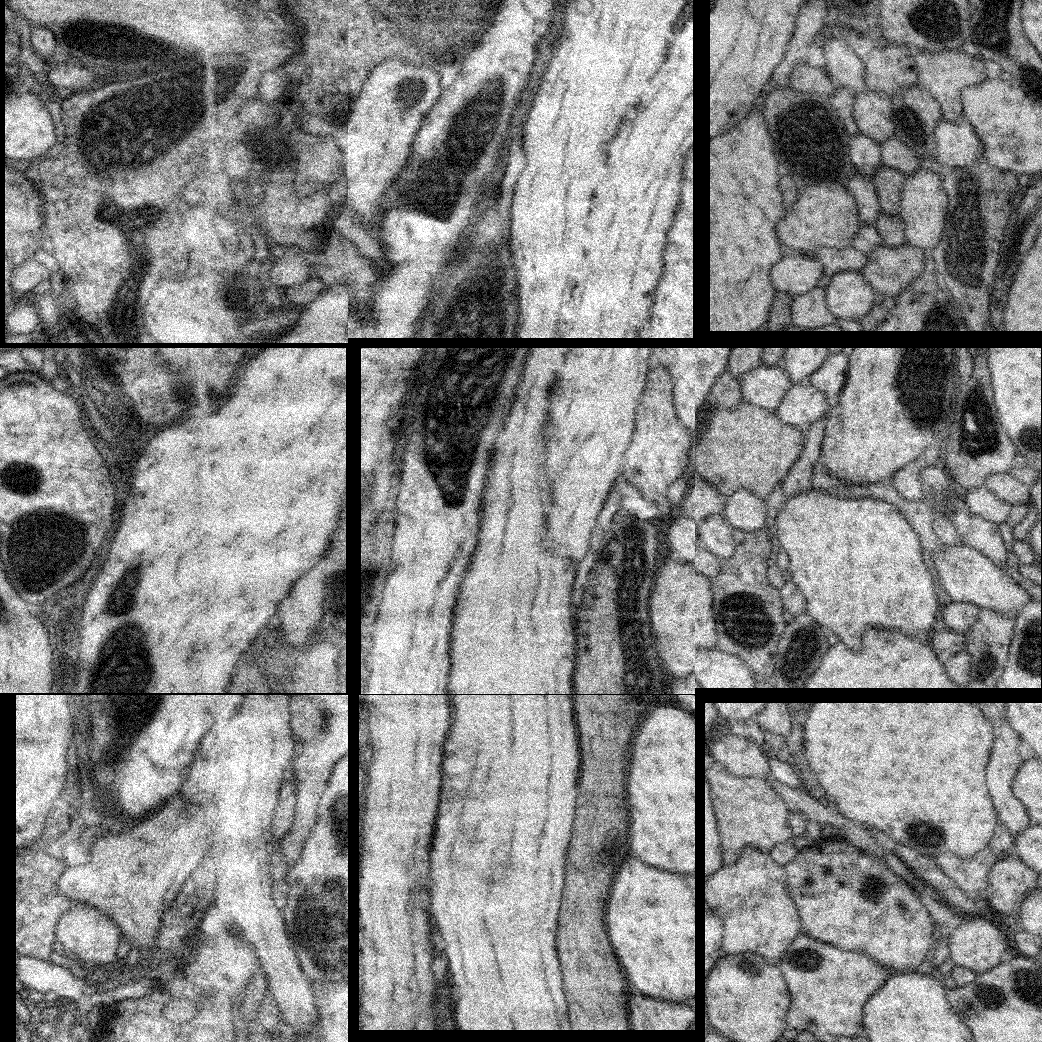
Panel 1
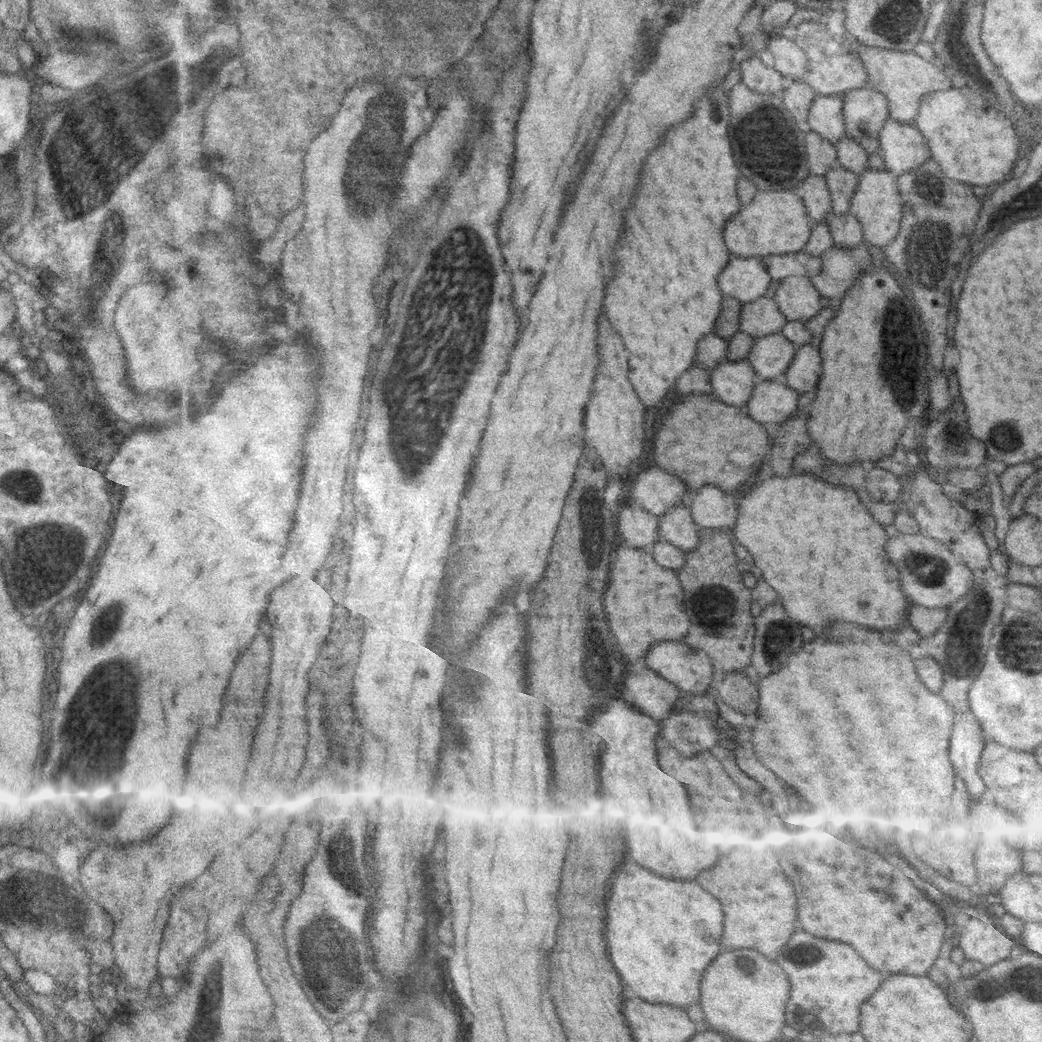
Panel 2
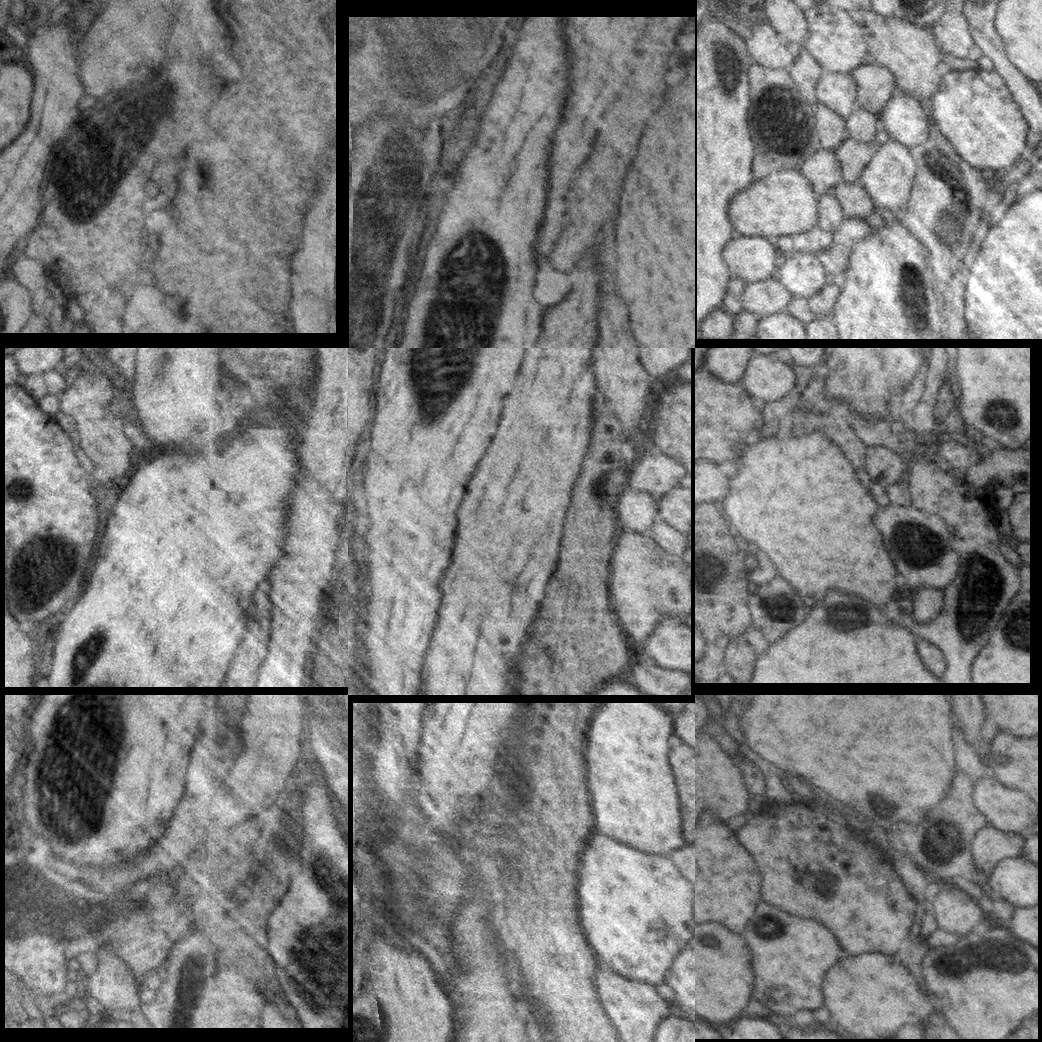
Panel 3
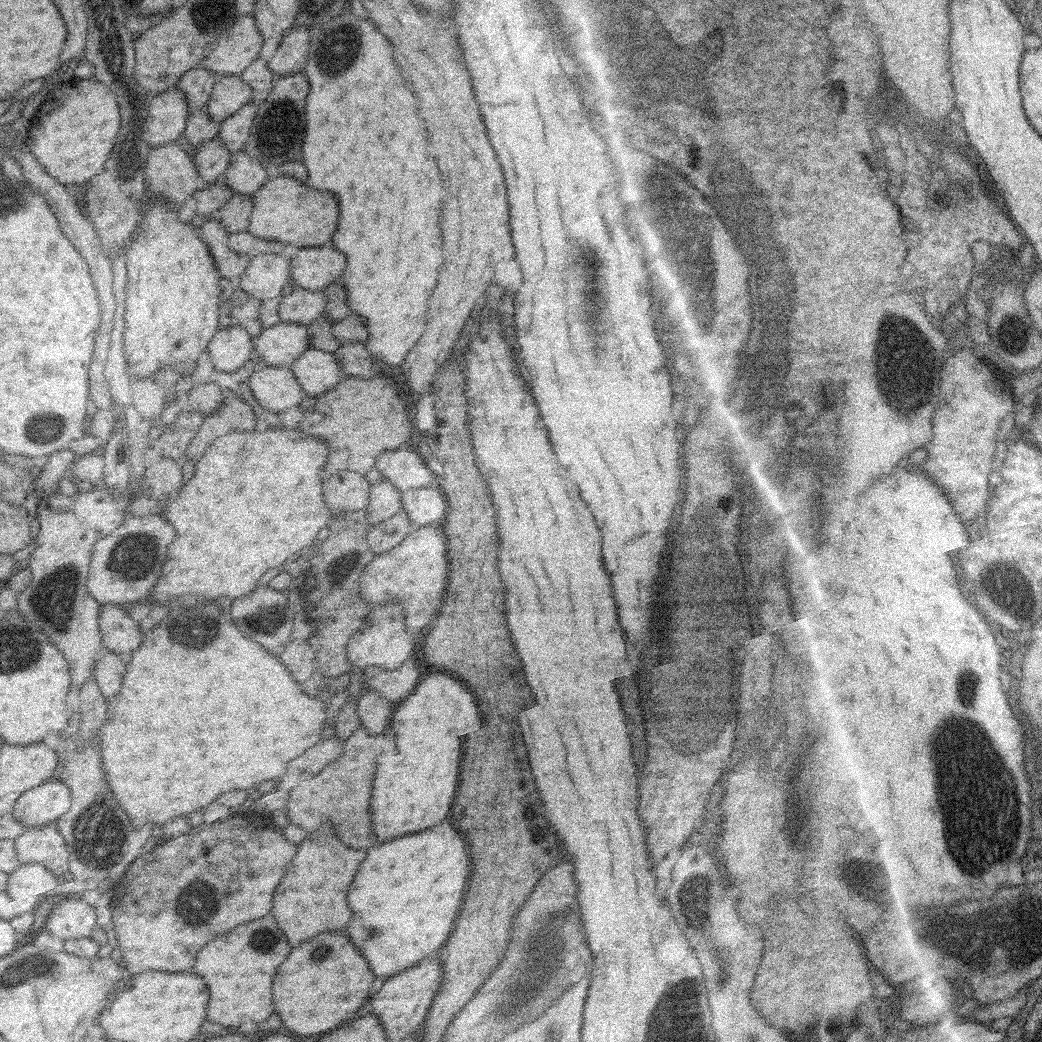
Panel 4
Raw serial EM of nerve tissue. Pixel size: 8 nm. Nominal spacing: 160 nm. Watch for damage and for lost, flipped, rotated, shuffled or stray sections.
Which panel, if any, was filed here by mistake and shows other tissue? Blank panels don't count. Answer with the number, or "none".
none

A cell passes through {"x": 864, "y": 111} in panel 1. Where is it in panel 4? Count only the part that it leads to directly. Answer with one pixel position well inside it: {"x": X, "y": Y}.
{"x": 227, "y": 93}

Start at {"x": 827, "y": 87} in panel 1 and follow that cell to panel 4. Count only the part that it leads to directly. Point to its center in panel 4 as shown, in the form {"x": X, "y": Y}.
{"x": 289, "y": 59}

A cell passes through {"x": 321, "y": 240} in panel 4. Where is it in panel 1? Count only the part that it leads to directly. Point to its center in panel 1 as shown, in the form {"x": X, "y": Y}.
{"x": 827, "y": 215}

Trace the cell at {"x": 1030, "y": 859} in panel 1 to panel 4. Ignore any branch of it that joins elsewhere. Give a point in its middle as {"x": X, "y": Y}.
{"x": 44, "y": 805}

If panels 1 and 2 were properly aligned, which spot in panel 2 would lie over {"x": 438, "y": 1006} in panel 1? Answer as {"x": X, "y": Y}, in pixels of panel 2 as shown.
{"x": 447, "y": 1024}

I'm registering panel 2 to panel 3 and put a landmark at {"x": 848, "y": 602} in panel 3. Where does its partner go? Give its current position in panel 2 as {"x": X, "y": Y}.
{"x": 840, "y": 623}

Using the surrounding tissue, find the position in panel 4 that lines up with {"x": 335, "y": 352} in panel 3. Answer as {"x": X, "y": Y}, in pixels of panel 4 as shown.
{"x": 724, "y": 350}

